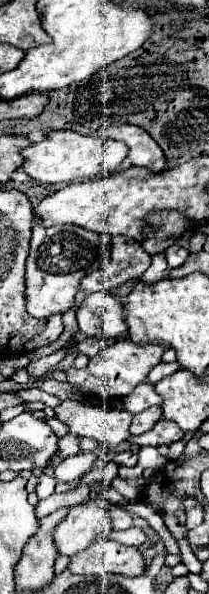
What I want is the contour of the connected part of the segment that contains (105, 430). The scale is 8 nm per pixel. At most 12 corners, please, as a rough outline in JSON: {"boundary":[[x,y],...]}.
{"boundary":[[63,400],[55,416],[75,436],[115,448],[129,436],[123,410]]}

